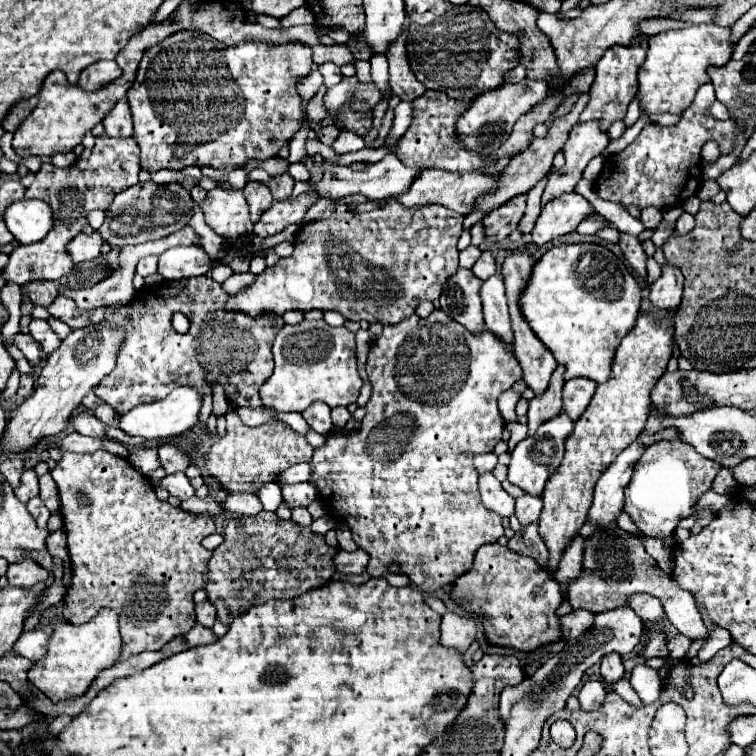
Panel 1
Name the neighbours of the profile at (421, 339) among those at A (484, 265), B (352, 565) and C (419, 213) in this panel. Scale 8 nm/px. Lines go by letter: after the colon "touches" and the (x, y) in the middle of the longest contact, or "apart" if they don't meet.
A: apart
B: touches (368, 556)
C: touches (400, 321)

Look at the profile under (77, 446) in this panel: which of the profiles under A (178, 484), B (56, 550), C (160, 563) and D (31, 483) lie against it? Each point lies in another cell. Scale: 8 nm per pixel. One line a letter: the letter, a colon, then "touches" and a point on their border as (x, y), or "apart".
A: apart
B: apart
C: touches (94, 451)
D: apart

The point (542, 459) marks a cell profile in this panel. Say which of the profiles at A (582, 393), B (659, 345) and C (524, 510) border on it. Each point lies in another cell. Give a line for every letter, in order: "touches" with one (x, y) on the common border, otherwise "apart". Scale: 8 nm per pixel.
A: touches (568, 416)
B: touches (560, 461)
C: touches (533, 496)

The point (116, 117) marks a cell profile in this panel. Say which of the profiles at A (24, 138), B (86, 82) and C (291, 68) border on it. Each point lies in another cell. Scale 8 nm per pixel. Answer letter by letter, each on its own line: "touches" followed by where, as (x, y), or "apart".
A: touches (112, 108)
B: apart
C: touches (131, 116)

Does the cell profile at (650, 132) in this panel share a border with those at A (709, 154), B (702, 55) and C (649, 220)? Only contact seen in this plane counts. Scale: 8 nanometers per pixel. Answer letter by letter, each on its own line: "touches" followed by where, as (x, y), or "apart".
A: touches (704, 144)
B: touches (695, 95)
C: touches (654, 208)

